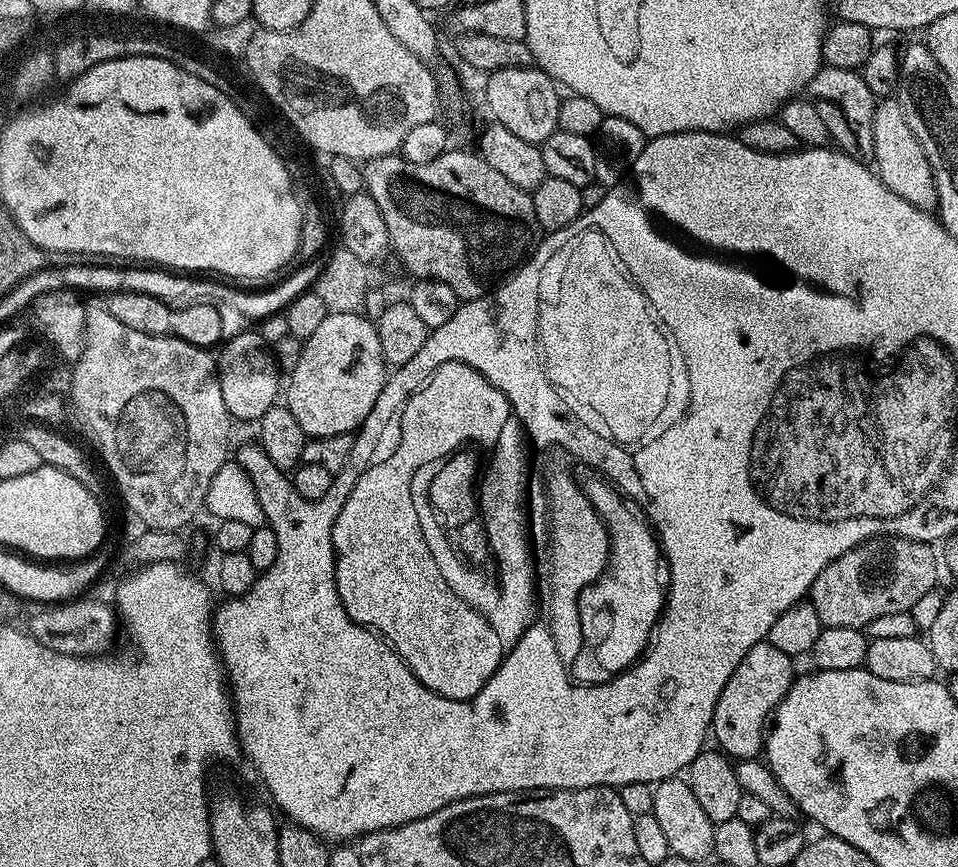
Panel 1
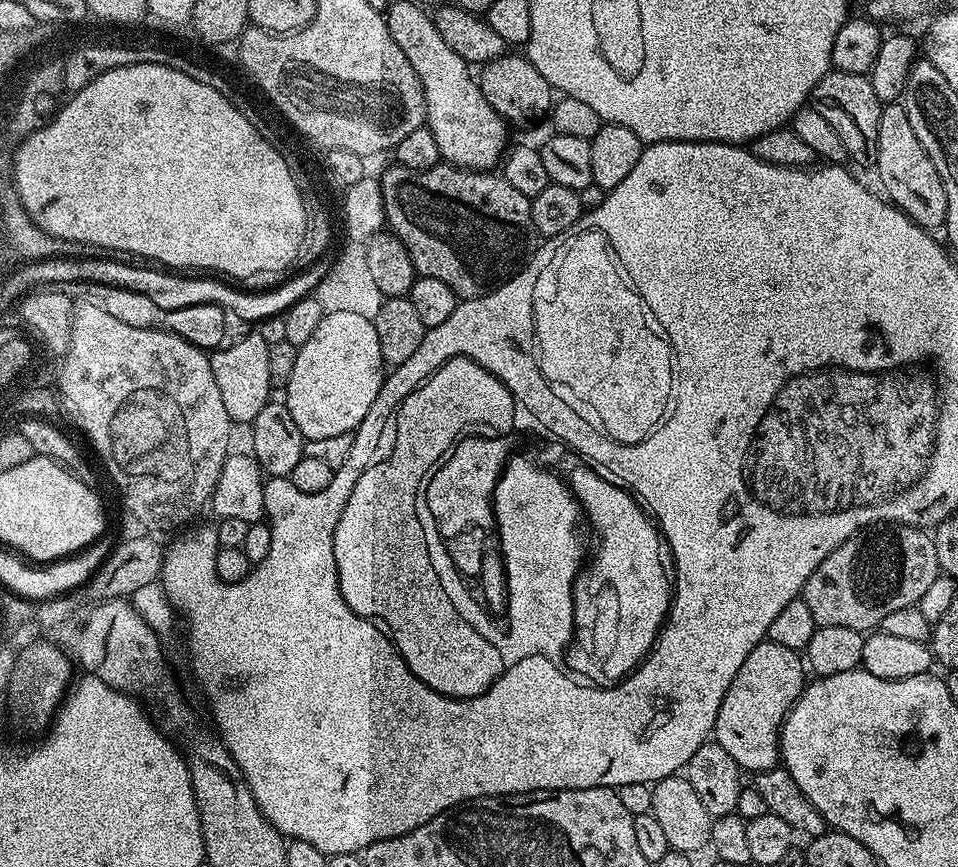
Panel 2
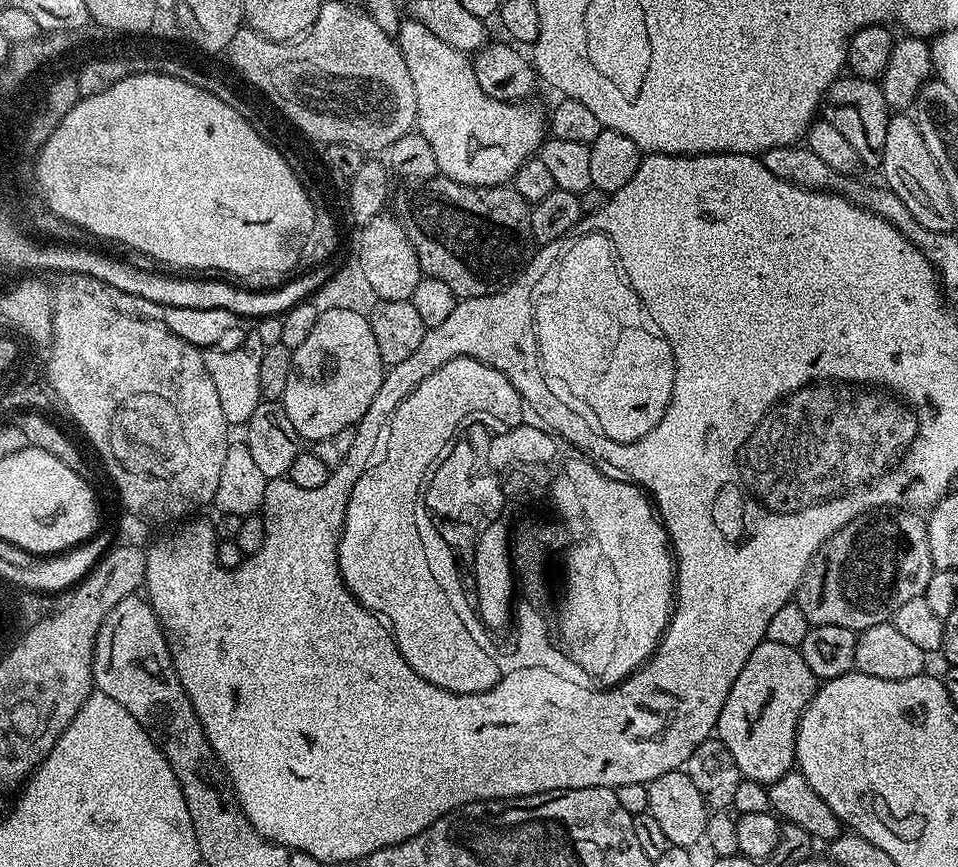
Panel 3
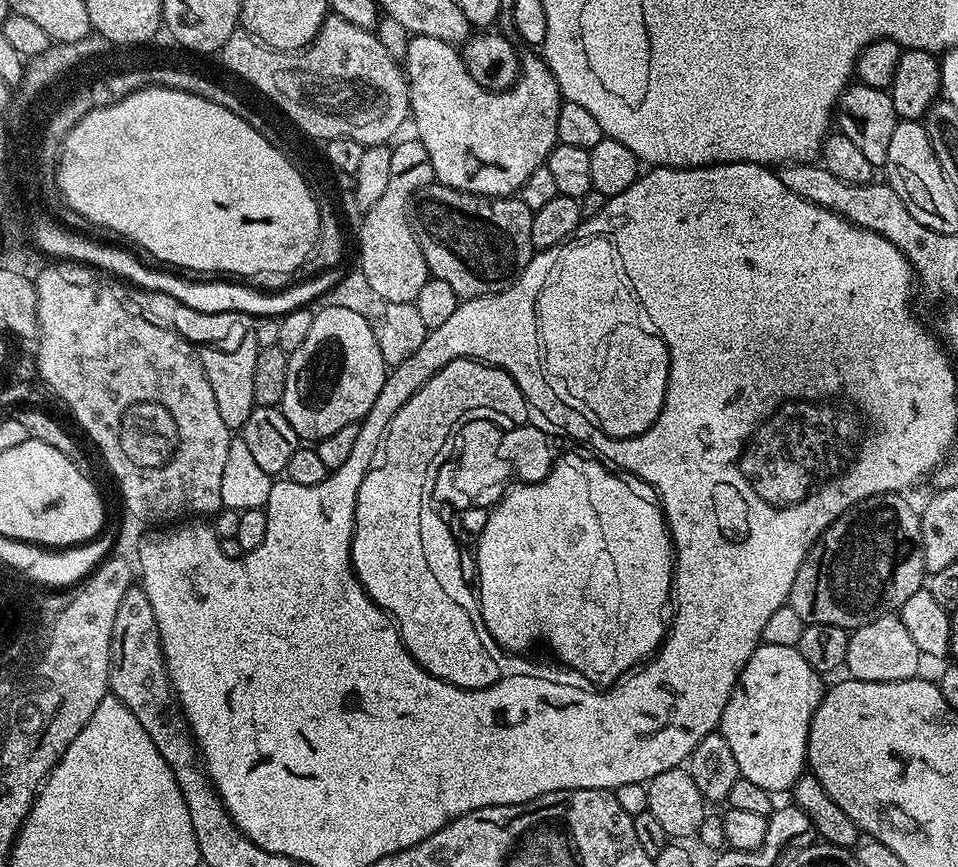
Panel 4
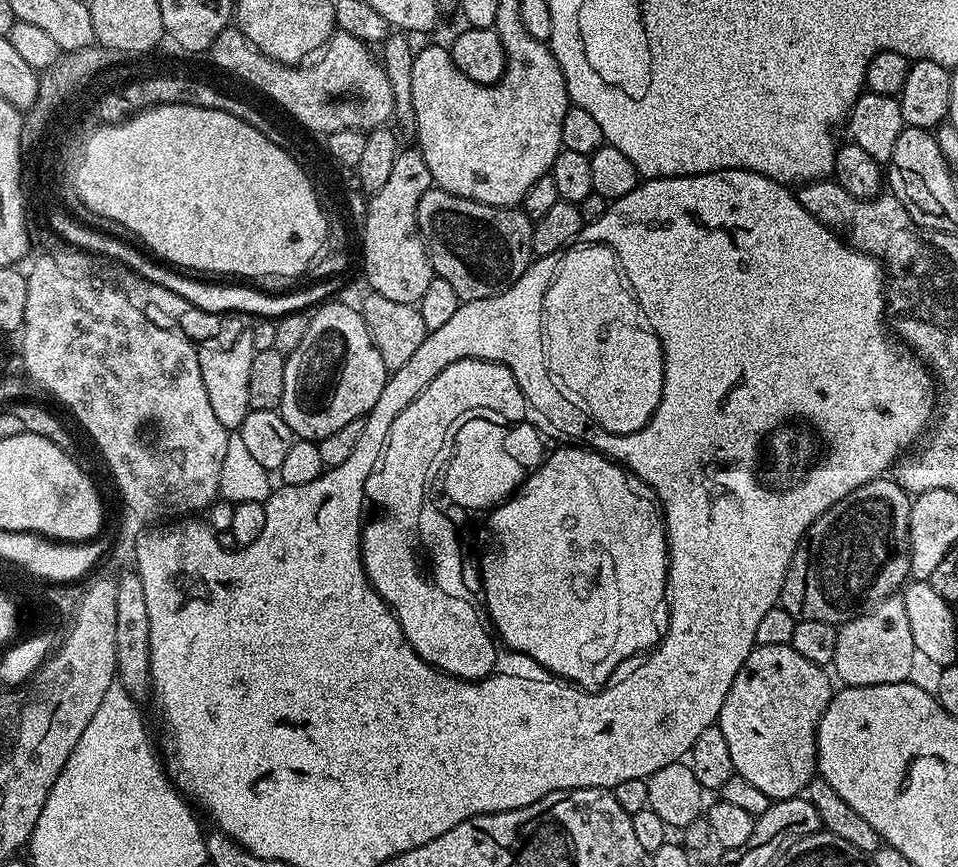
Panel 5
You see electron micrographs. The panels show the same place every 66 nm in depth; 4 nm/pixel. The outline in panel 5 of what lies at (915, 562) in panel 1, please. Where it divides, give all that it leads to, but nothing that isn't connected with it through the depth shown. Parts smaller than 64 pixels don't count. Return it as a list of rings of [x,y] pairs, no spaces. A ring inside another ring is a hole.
[[[895,479],[871,480],[854,490],[842,502],[830,506],[808,528],[808,533],[796,548],[794,558],[786,570],[780,591],[779,607],[785,608],[796,620],[845,624],[853,616],[860,616],[881,604],[888,596],[903,589],[910,576],[910,506],[913,497],[898,486]]]

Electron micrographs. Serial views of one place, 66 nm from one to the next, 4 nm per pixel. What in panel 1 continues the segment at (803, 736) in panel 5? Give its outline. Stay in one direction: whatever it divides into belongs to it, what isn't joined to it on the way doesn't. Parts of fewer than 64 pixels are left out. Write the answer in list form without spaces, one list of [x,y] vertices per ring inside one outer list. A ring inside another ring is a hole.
[[[767,642],[754,646],[750,654],[738,662],[738,670],[730,674],[730,682],[726,682],[718,706],[714,706],[710,732],[720,743],[717,744],[719,751],[736,760],[751,760],[763,753],[766,729],[794,679],[792,664],[793,657],[782,654],[778,646]]]

